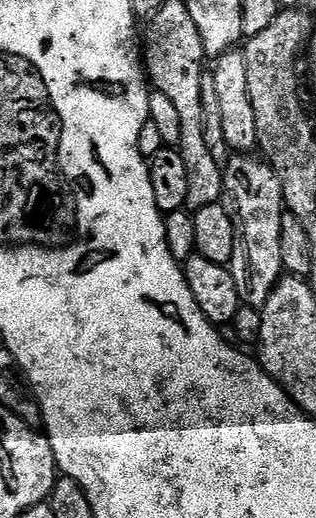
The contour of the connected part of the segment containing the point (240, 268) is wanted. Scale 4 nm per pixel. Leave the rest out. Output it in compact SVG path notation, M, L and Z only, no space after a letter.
M232 156L223 170L223 199L221 204L225 207L225 211L229 211L229 219L233 219L233 227L235 228L233 259L229 268L233 275L233 283L237 283L239 300L244 306L262 310L263 304L273 295L280 277L284 276L285 273L281 263L281 219L285 212L281 179L277 179L277 175L271 170L271 166L258 156Z

